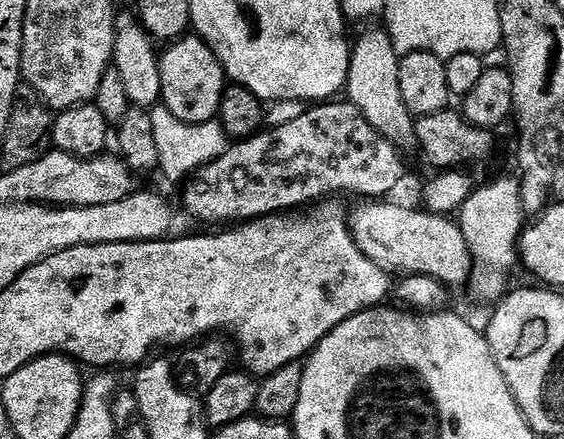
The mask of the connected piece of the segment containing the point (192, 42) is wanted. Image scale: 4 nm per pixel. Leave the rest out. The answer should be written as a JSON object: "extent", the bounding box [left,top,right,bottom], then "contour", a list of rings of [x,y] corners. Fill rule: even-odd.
{"extent":[158,34,228,124],"contour":[[[187,34],[181,40],[173,41],[167,52],[161,53],[158,65],[162,79],[161,103],[180,122],[208,124],[218,115],[222,91],[226,89],[228,77],[222,71],[222,64],[216,54],[197,35]]]}

